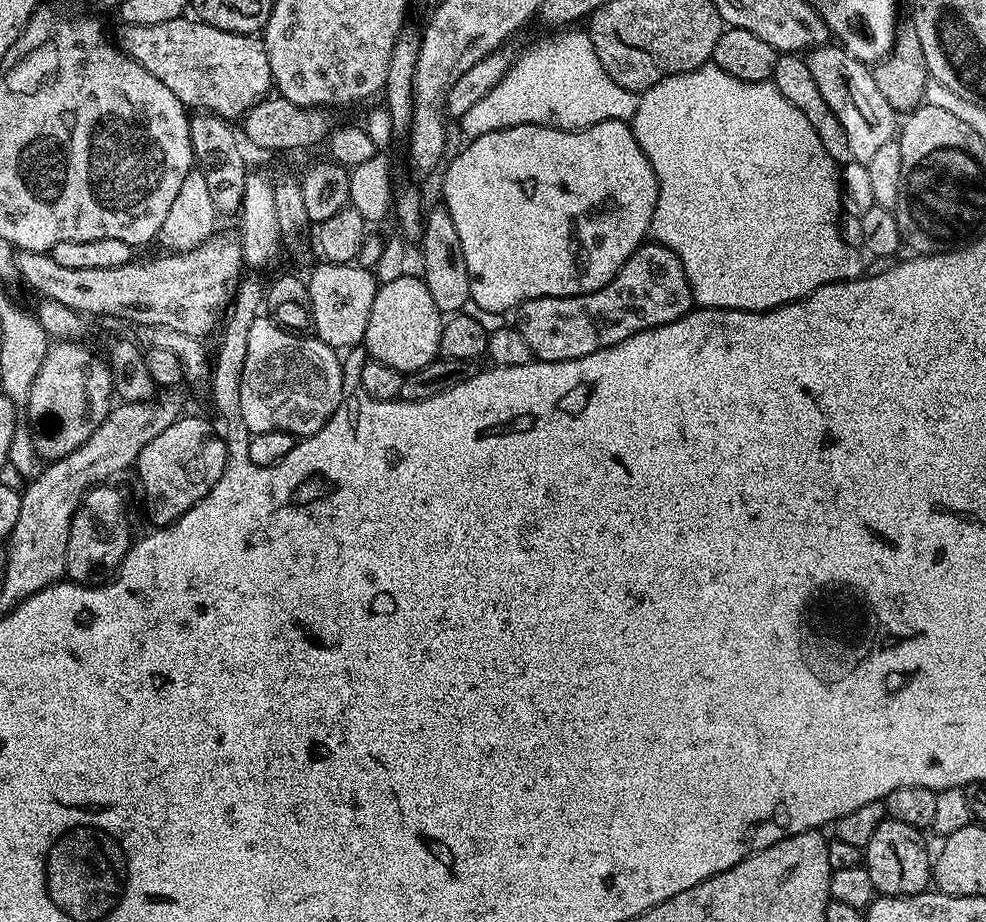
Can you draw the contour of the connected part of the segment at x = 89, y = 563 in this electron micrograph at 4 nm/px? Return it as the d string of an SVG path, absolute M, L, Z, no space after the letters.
M93 486L85 491L74 518L70 522L70 538L66 538L67 579L73 584L91 586L107 584L124 563L128 549L134 543L128 525L128 508L113 486Z

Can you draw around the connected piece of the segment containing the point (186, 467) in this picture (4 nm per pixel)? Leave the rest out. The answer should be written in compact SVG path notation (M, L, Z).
M181 415L154 442L138 454L134 473L140 479L140 488L144 491L144 508L148 511L148 520L152 526L172 524L186 510L204 502L214 490L214 482L226 472L227 446L223 435L204 416Z

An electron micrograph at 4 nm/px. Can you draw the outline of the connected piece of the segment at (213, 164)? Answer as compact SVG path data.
M203 110L197 111L188 122L195 163L203 171L206 187L210 189L210 198L214 202L217 213L220 214L224 214L224 212L239 213L242 190L246 186L246 178L250 175L250 168L244 165L244 152L240 149L241 137L238 135L237 129L235 132L232 127L233 125L229 121Z

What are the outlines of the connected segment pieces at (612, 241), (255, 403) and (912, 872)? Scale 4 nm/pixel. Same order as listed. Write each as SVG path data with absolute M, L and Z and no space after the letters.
M607 120L606 122L598 122L589 128L579 128L577 132L567 132L561 128L550 128L547 124L527 124L526 126L514 126L506 130L494 130L490 134L482 134L478 138L468 140L465 143L465 148L453 158L448 164L448 169L442 172L443 187L442 204L447 208L450 218L453 219L454 227L458 232L458 242L461 243L462 256L465 258L466 270L469 271L469 294L474 303L482 307L484 310L492 312L501 312L503 314L511 313L513 310L520 307L522 302L526 302L530 298L546 298L547 296L585 296L591 292L602 290L608 285L613 278L618 274L618 270L622 270L622 266L630 258L630 254L634 254L634 250L638 250L641 244L645 243L646 237L649 235L652 226L652 215L654 214L654 206L658 202L658 182L654 170L650 166L650 162L646 158L644 151L638 146L638 142L634 138L631 127L623 120Z
M267 315L257 316L250 327L247 339L246 360L241 374L241 410L251 433L266 430L286 430L297 438L313 436L332 419L334 410L344 400L344 364L339 360L337 349L326 346L312 334L297 334L273 324Z
M885 818L882 826L874 830L870 842L862 849L862 864L868 869L870 882L874 882L881 897L913 896L929 891L933 857L930 852L928 856L928 844L924 841L924 836L921 829L906 826L906 822L891 818Z

